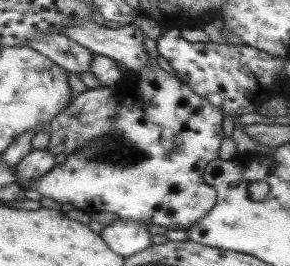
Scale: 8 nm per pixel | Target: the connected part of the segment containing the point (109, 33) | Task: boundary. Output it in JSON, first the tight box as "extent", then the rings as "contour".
{"extent":[61,19,149,71],"contour":[[[91,19],[74,20],[66,24],[61,33],[96,55],[120,61],[128,71],[149,70],[143,48],[144,36],[132,23],[113,29]]]}

